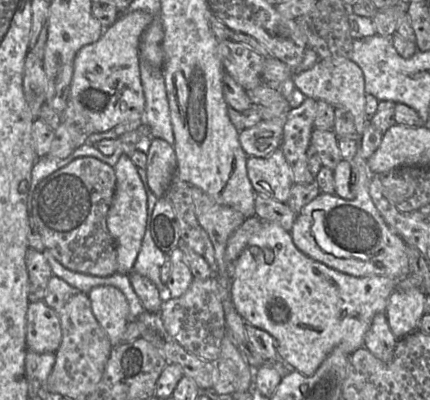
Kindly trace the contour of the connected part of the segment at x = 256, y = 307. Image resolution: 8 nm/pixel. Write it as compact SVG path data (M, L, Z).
M263 221L260 230L254 234L248 246L239 254L238 258L230 264L229 272L231 276L229 294L236 311L246 323L271 334L277 343L277 354L295 371L306 376L314 374L335 347L340 347L345 350L348 355L358 348L364 347L365 334L369 330L374 316L378 313L385 312L388 298L397 290L399 281L399 279L385 276L355 277L330 268L300 251L294 244L290 232L271 221Z

